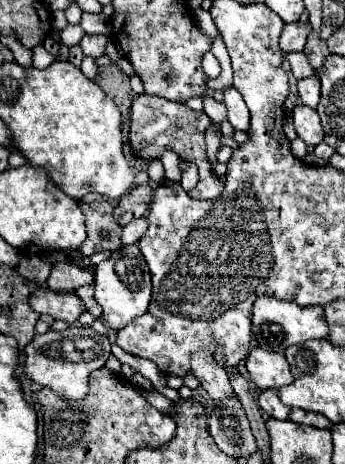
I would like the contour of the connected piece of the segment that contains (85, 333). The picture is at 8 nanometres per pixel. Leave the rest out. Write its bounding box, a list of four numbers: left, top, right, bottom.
[26,325,110,399]

